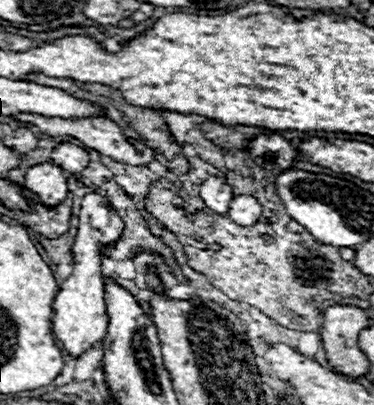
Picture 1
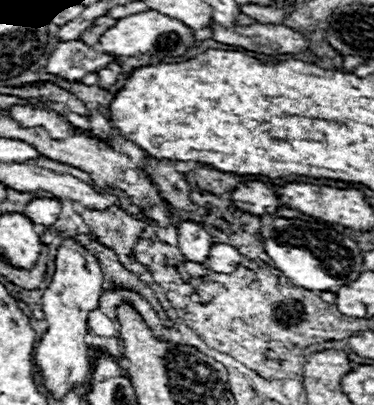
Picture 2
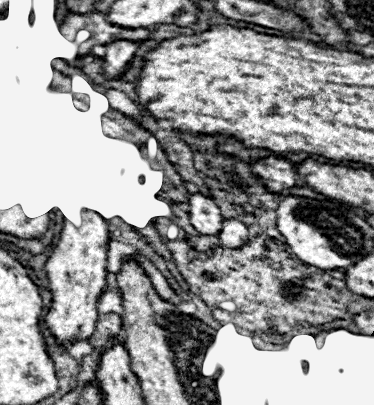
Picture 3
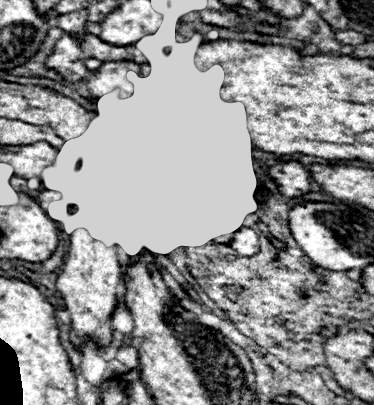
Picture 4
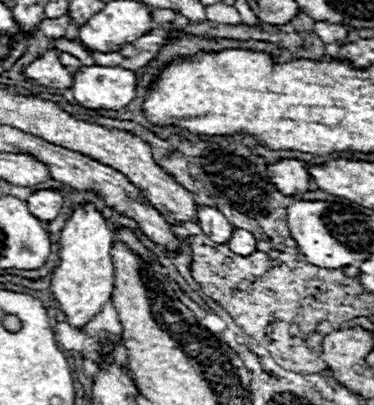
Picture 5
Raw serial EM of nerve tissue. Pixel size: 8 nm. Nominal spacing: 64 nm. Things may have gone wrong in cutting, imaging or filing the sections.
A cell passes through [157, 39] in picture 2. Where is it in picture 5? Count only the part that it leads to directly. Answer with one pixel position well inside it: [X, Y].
[120, 22]

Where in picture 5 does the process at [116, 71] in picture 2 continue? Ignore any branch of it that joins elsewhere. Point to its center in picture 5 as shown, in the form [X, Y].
[98, 87]

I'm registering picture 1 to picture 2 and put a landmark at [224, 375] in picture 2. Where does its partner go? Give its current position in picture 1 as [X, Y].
[247, 328]

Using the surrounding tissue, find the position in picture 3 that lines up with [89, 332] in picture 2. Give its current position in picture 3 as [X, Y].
[92, 301]

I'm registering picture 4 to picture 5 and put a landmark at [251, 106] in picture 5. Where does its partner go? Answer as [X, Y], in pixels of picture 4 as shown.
[262, 108]

